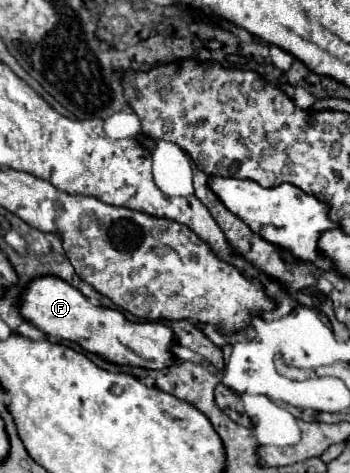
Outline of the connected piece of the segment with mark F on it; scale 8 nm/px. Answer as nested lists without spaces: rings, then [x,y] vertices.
[[[34,279],[20,301],[20,311],[26,321],[36,325],[44,333],[60,341],[72,341],[84,351],[102,357],[104,361],[142,369],[166,369],[174,363],[172,347],[178,345],[178,339],[168,325],[154,321],[132,323],[116,309],[92,305],[80,291],[76,291],[62,279]]]

